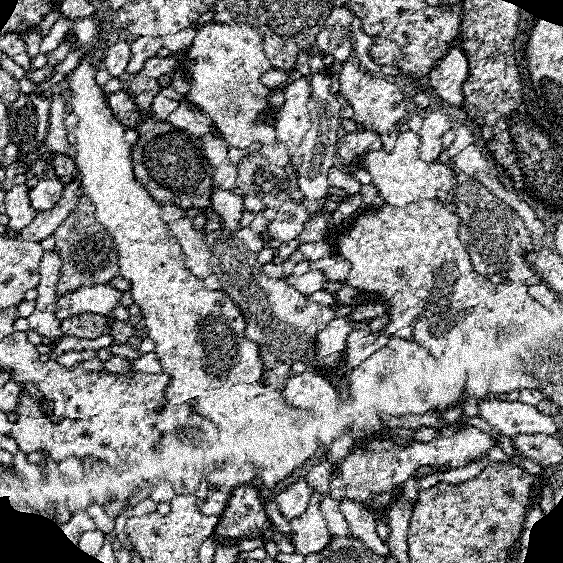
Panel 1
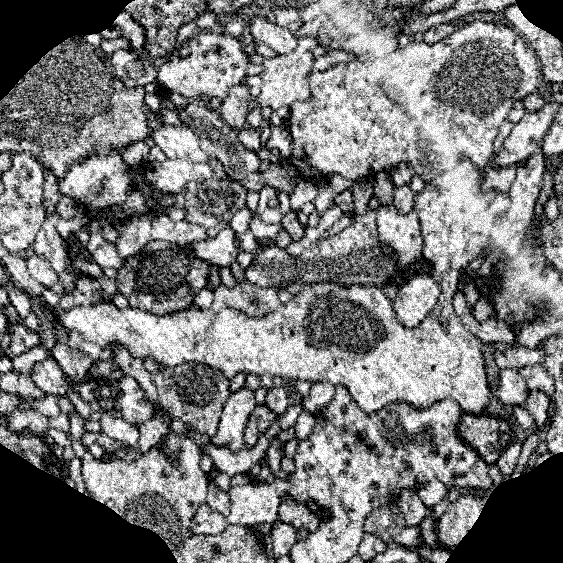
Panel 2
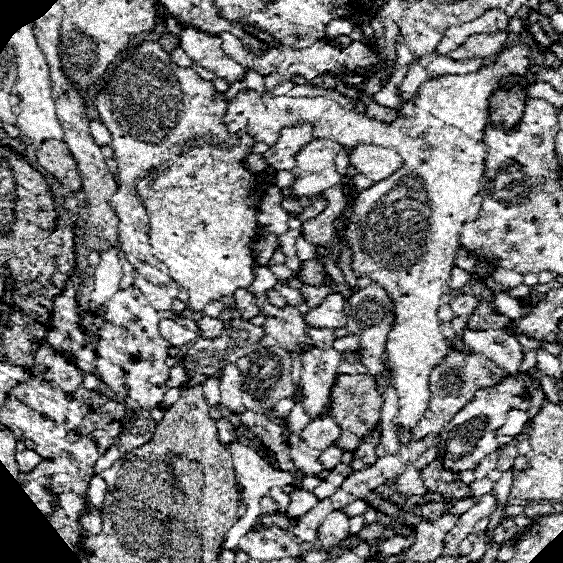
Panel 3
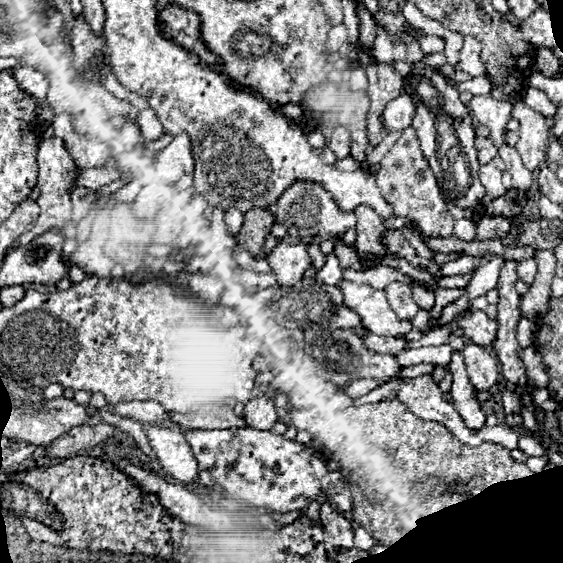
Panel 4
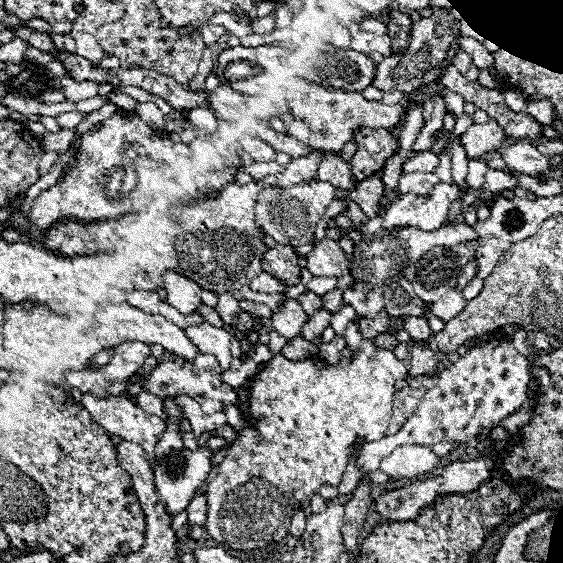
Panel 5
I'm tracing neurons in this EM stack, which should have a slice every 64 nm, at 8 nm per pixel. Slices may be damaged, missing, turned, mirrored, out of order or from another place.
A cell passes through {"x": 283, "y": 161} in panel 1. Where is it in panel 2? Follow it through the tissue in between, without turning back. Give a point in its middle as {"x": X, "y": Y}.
{"x": 168, "y": 176}

